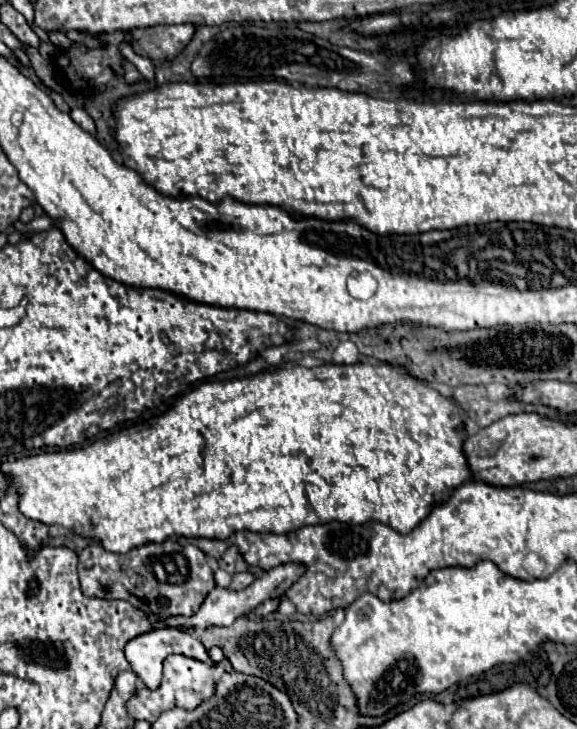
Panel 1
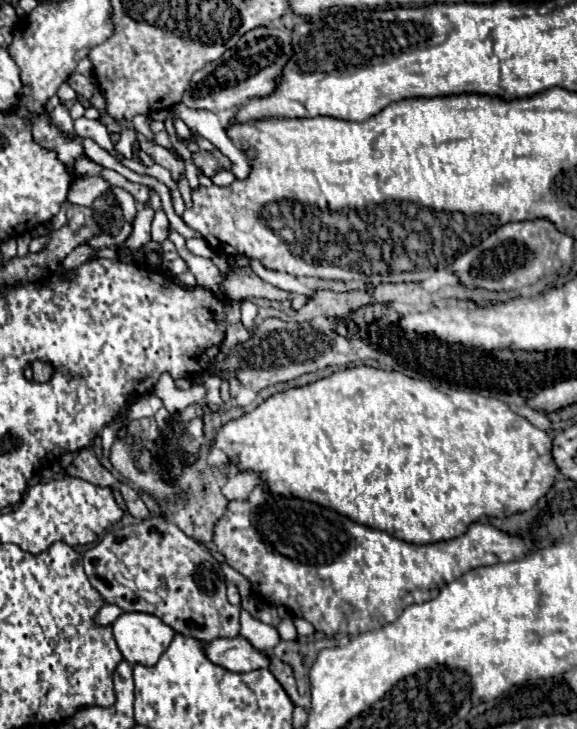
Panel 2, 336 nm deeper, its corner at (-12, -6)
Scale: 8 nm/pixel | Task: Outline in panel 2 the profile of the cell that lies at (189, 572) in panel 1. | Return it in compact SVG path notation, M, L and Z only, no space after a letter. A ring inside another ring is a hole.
M152 516L138 524L108 532L94 548L86 550L84 572L104 602L116 604L124 612L154 614L166 626L184 636L194 636L210 642L216 638L236 638L240 634L240 608L226 600L226 580L218 560L206 550L206 546L186 536L178 526L166 522L162 516Z

